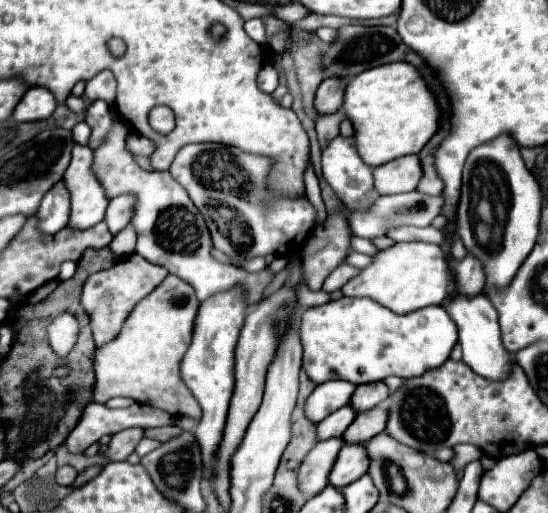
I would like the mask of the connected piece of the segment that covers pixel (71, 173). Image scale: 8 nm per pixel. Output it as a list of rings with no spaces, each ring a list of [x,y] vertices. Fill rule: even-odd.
[[[74,145],[72,161],[66,169],[64,181],[72,195],[72,215],[68,227],[88,229],[104,219],[110,199],[96,173],[92,171],[94,151],[90,147]]]

